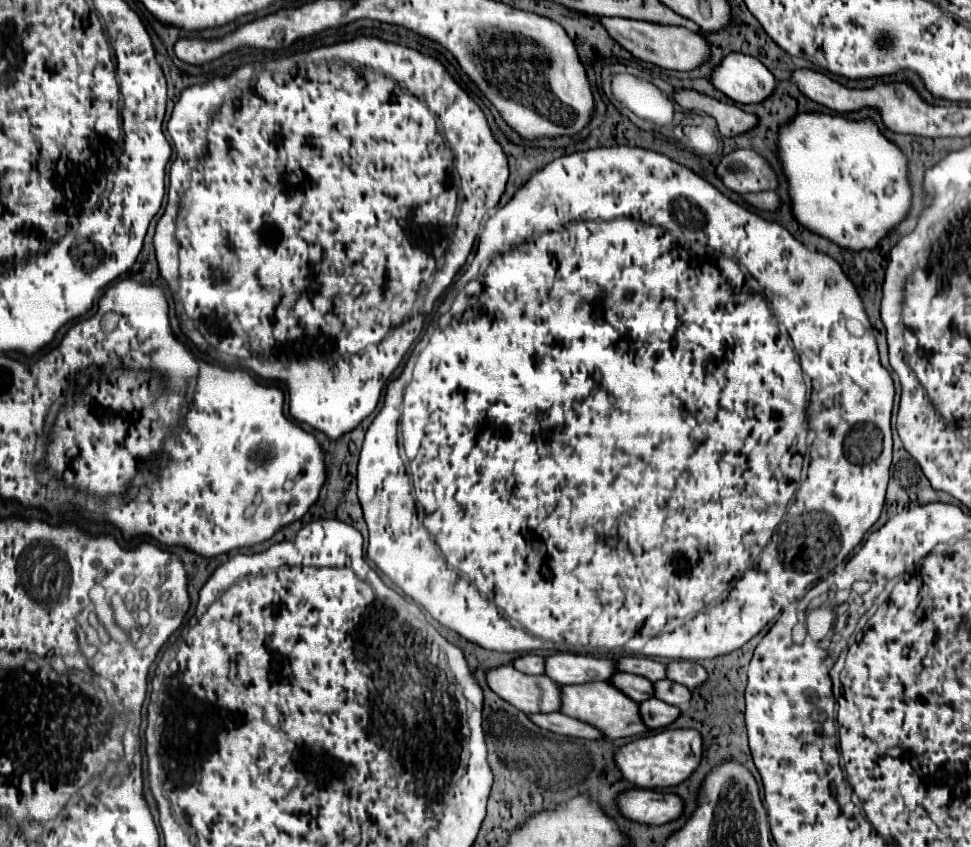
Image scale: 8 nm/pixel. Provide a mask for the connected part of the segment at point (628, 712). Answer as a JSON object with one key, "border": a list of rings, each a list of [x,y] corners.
{"border":[[[588,683],[588,685],[564,685],[562,687],[562,713],[576,717],[580,721],[586,721],[600,731],[608,739],[624,739],[624,737],[636,737],[648,733],[648,727],[644,725],[640,717],[640,705],[626,697],[620,689],[616,689],[612,683]]]}

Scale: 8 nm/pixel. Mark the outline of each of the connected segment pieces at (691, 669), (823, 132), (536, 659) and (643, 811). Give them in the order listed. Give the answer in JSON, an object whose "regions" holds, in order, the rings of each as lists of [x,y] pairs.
{"regions":[[[[670,661],[668,665],[668,679],[682,683],[690,689],[698,689],[708,681],[708,671],[694,661]]],[[[800,113],[788,125],[780,127],[778,157],[788,175],[796,219],[810,231],[834,241],[840,247],[852,251],[874,249],[910,209],[912,193],[906,177],[906,155],[894,143],[890,143],[870,119],[852,121],[840,115],[830,117],[826,113]]],[[[524,655],[516,659],[514,667],[522,673],[532,673],[532,675],[544,675],[546,669],[546,657],[542,655]]],[[[626,791],[618,797],[618,805],[624,817],[646,825],[670,823],[684,811],[684,801],[678,795],[656,791]]]]}

